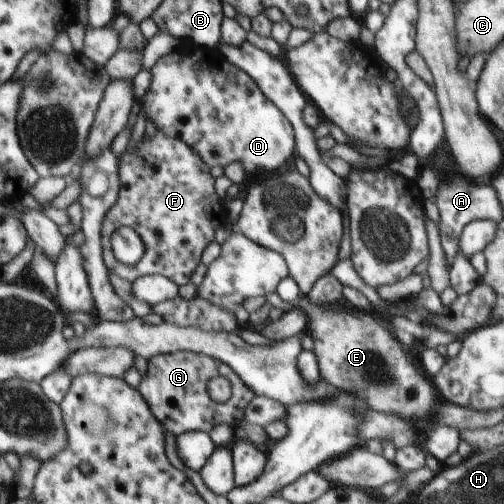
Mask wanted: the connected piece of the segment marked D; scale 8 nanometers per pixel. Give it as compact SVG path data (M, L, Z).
M184 42L170 54L159 58L150 72L150 86L141 99L144 114L158 132L191 145L210 168L220 166L225 169L229 164L240 163L247 178L258 172L276 172L296 155L295 132L288 119L262 92L257 81L231 63L218 48L188 47Z

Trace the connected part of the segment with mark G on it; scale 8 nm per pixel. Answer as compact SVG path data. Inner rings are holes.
M192 351L164 353L149 359L148 373L142 376L137 389L148 403L152 414L175 437L188 431L209 433L216 425L221 424L235 429L245 421L246 407L256 397L231 366L207 354ZM216 375L225 376L231 382L231 398L225 403L214 402L207 391L208 381Z

